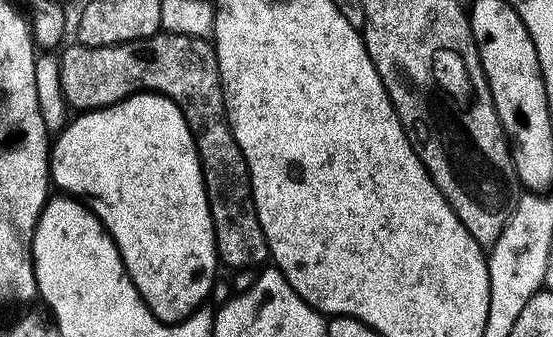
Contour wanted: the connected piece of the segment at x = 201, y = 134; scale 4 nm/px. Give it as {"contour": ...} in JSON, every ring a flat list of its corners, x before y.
{"contour":[[161,31,159,36,149,40,139,40,133,44,123,44,113,48,88,48,82,43,77,43,75,47,65,47,64,56,59,57,60,81,67,107,80,108,76,110,81,113,95,112,120,104,132,96,139,96,141,92,155,92,157,96,165,96,174,101,182,110,196,139,196,149,204,171,204,184,208,187,212,221,216,227,216,250,221,265,225,269,227,267,259,269,267,265,270,257,266,234,262,234,262,226,258,222,248,163,234,138,232,127,228,124,228,111,224,105,224,87,215,47,202,38,184,37,182,34,166,31]]}

